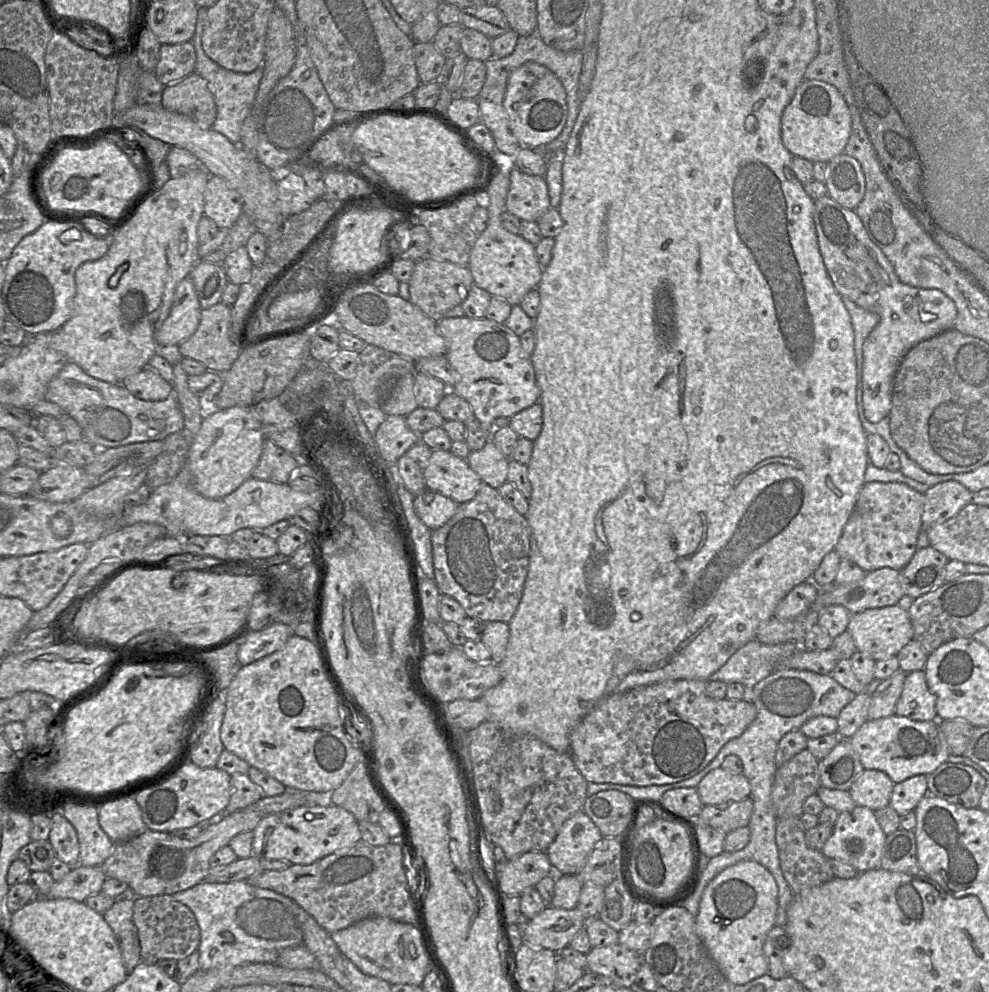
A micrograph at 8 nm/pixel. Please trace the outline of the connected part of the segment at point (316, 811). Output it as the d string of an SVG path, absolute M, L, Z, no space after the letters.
M336 805L300 806L264 816L253 830L252 853L258 858L311 864L361 839L358 820Z

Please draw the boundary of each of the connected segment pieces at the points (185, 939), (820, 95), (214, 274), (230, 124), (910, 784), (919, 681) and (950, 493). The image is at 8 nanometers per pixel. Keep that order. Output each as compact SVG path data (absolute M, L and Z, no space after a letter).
M171 895L135 897L133 922L140 942L141 960L157 963L160 960L181 960L198 949L200 928L192 911L184 904L172 899Z
M802 80L782 112L781 139L785 148L796 157L812 163L828 163L843 154L851 134L851 115L840 92L831 84L818 80Z
M200 260L191 270L189 277L202 309L207 309L219 302L228 283L226 273L221 265Z
M198 7L196 29L191 40L196 51L195 72L207 81L215 100L217 115L212 129L226 136L231 143L239 145L243 121L253 107L264 71L259 66L250 73L234 72L218 65L206 55L202 47L202 32L207 12L208 8Z
M915 775L894 784L890 806L901 816L915 811L926 794L928 794L927 775Z
M924 669L907 673L895 714L914 721L937 720L936 696L929 689Z
M946 481L930 487L924 497L923 529L955 516L972 502L973 493L957 481Z

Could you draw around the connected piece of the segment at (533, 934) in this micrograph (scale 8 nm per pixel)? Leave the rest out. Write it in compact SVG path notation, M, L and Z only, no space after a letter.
M547 906L529 920L522 939L535 948L559 953L569 946L579 930L585 928L586 920L578 908L565 910Z

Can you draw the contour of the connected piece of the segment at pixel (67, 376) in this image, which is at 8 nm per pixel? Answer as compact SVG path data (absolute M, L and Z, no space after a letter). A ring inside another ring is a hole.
M68 362L49 382L46 400L59 405L82 428L83 440L96 449L108 449L137 442L164 440L184 428L184 417L173 391L164 400L145 401L132 395L122 384L112 384L88 375L81 367ZM157 419L165 419L163 430L151 428Z

